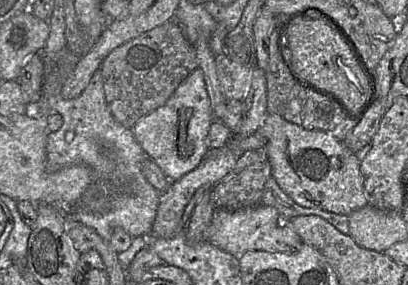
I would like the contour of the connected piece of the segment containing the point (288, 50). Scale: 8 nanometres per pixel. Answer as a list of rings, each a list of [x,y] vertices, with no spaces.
[[[320,18],[294,19],[281,38],[285,63],[306,87],[340,100],[352,115],[358,116],[369,101],[369,85],[353,51],[339,28]]]

